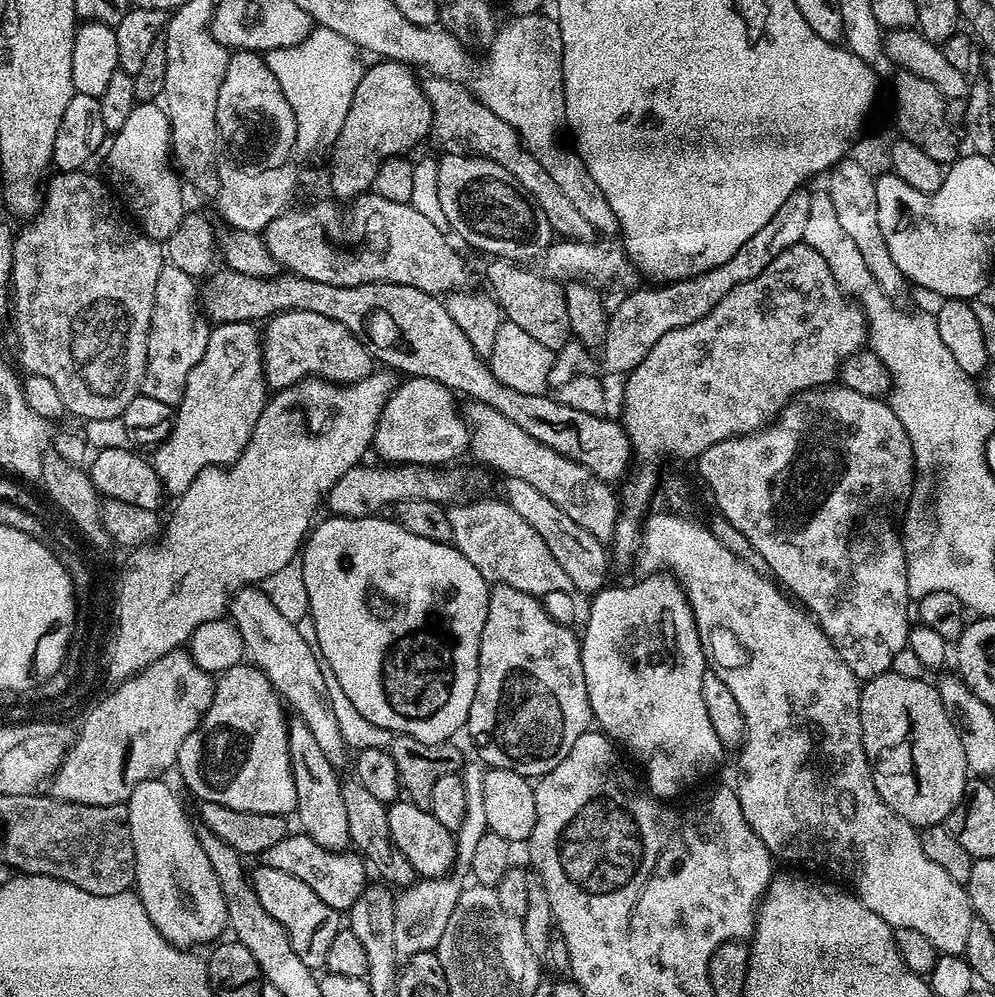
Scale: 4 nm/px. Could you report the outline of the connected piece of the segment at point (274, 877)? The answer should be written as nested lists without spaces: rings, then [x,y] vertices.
[[[261,863],[256,869],[251,869],[250,879],[254,894],[258,896],[258,902],[266,914],[270,914],[270,918],[274,918],[274,922],[286,930],[294,954],[298,954],[308,968],[323,969],[326,953],[334,943],[334,934],[338,934],[342,927],[341,913],[326,906],[326,902],[322,902],[322,898],[318,898],[318,894],[314,894],[314,890],[310,890],[302,878],[294,878],[294,874],[285,874]]]

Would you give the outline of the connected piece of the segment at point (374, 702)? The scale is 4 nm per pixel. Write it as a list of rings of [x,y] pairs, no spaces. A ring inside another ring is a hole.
[[[380,514],[362,518],[329,515],[328,520],[321,519],[309,531],[302,548],[302,571],[306,580],[306,594],[309,595],[308,615],[311,616],[312,625],[318,634],[315,647],[322,659],[330,662],[330,670],[334,670],[346,698],[354,702],[354,710],[358,710],[358,714],[362,714],[366,722],[374,722],[374,726],[382,726],[388,732],[409,736],[423,744],[442,744],[451,741],[452,735],[467,725],[470,702],[474,702],[486,607],[486,581],[482,574],[478,574],[476,567],[451,543],[443,544],[430,542],[430,538],[418,538],[418,534],[410,534],[410,530],[396,523],[395,519],[383,520],[384,518]]]

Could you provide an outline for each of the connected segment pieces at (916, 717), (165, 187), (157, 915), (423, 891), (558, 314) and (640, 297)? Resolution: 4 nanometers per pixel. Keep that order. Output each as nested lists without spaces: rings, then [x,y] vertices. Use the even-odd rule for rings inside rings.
[[[889,670],[867,681],[860,690],[860,721],[862,722],[862,746],[872,766],[874,786],[894,810],[916,829],[923,830],[947,821],[949,814],[958,806],[970,779],[966,750],[962,750],[960,730],[940,697],[935,683],[927,684],[916,676],[903,676],[897,670]]]
[[[156,102],[135,103],[122,128],[111,137],[107,152],[106,180],[115,195],[124,196],[123,203],[131,217],[138,221],[141,231],[157,242],[167,241],[186,211],[184,192],[180,189],[182,180],[170,159],[172,131],[167,111]]]
[[[157,778],[134,786],[126,802],[130,838],[134,842],[136,859],[134,891],[146,914],[150,914],[150,922],[154,922],[158,934],[162,934],[166,942],[181,950],[196,950],[199,949],[199,944],[211,945],[225,935],[223,932],[228,928],[226,902],[222,898],[222,886],[218,886],[218,877],[206,858],[206,850],[202,850],[197,829],[192,829],[192,824],[184,813],[183,802],[176,797],[175,790],[166,781],[167,779]]]
[[[449,874],[417,879],[395,897],[394,950],[397,957],[407,958],[419,952],[435,952],[445,933],[446,922],[458,903],[461,889],[462,882],[456,874]]]
[[[496,258],[488,268],[488,284],[490,295],[500,305],[501,313],[514,326],[522,326],[530,338],[542,342],[554,354],[569,342],[572,336],[570,314],[566,314],[566,298],[561,281],[541,276],[539,271],[521,266],[519,263]]]
[[[797,190],[782,202],[782,207],[730,258],[714,270],[704,271],[694,278],[676,280],[672,284],[650,286],[648,290],[636,288],[609,315],[607,334],[600,354],[605,368],[616,374],[627,374],[650,352],[662,335],[681,329],[705,317],[734,288],[742,282],[756,278],[782,251],[803,241],[807,215],[810,214],[812,192]]]

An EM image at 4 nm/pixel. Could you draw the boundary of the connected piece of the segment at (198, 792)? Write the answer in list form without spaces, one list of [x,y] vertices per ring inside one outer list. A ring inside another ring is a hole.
[[[252,662],[230,666],[230,670],[219,673],[215,681],[210,710],[206,710],[200,727],[188,735],[186,742],[182,742],[176,756],[175,767],[180,768],[185,786],[197,796],[197,801],[218,802],[218,806],[230,806],[230,810],[283,817],[295,813],[296,795],[288,749],[288,720],[277,691],[272,688],[263,670]]]

